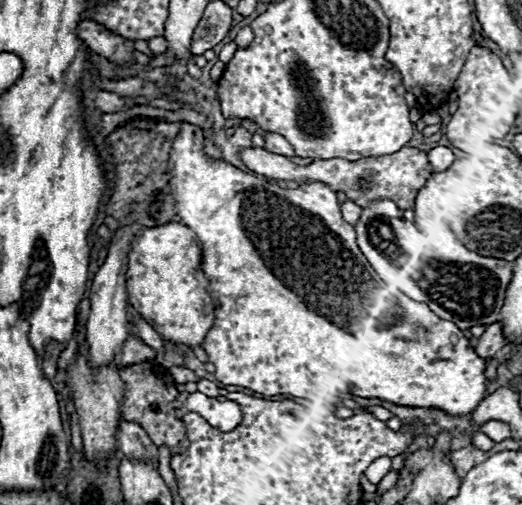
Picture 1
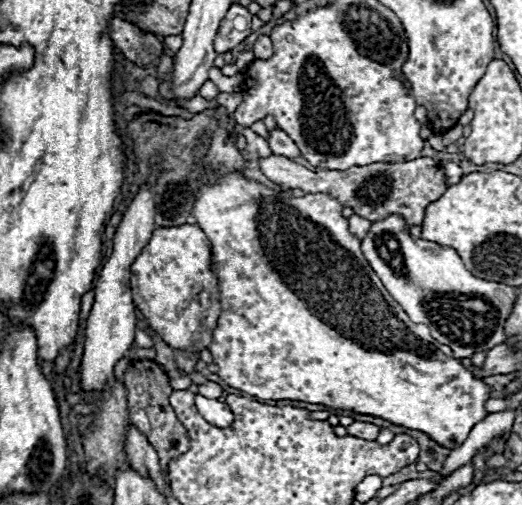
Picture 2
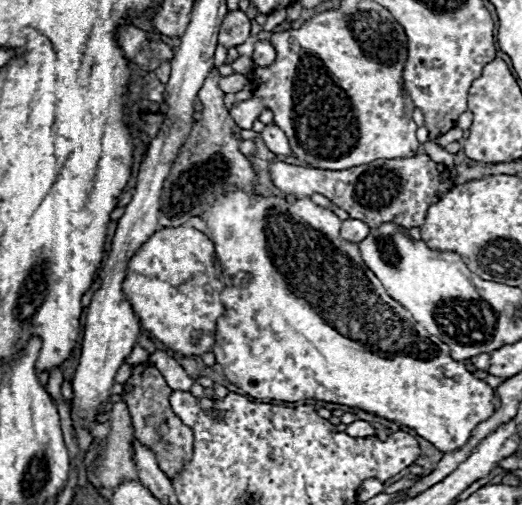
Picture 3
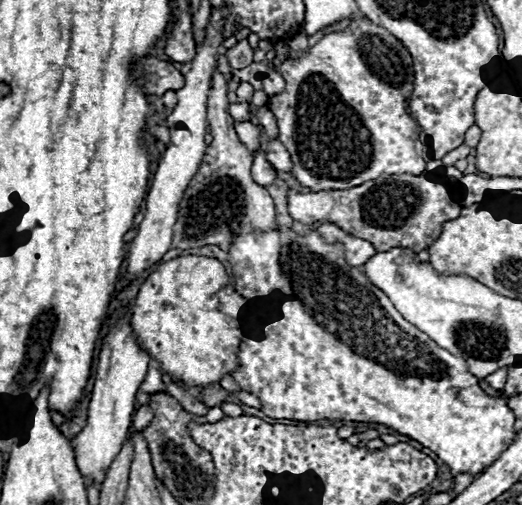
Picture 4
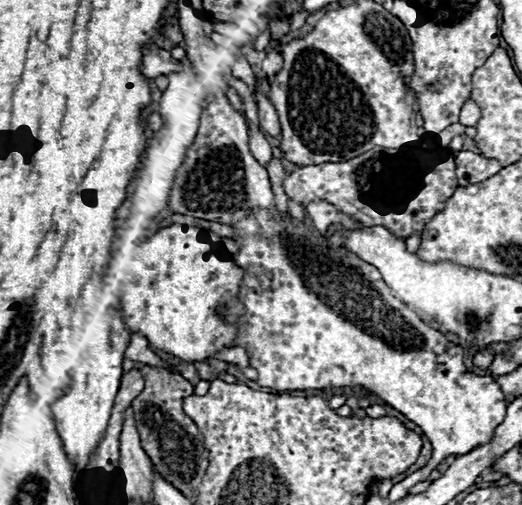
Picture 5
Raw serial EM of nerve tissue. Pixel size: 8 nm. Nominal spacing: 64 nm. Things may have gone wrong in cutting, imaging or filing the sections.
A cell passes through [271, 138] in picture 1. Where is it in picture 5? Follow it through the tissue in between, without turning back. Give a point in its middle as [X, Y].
[271, 122]

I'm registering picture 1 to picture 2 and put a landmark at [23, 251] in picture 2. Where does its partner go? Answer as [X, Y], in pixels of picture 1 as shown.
[16, 260]

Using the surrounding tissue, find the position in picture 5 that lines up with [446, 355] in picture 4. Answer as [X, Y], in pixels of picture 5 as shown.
[436, 332]

